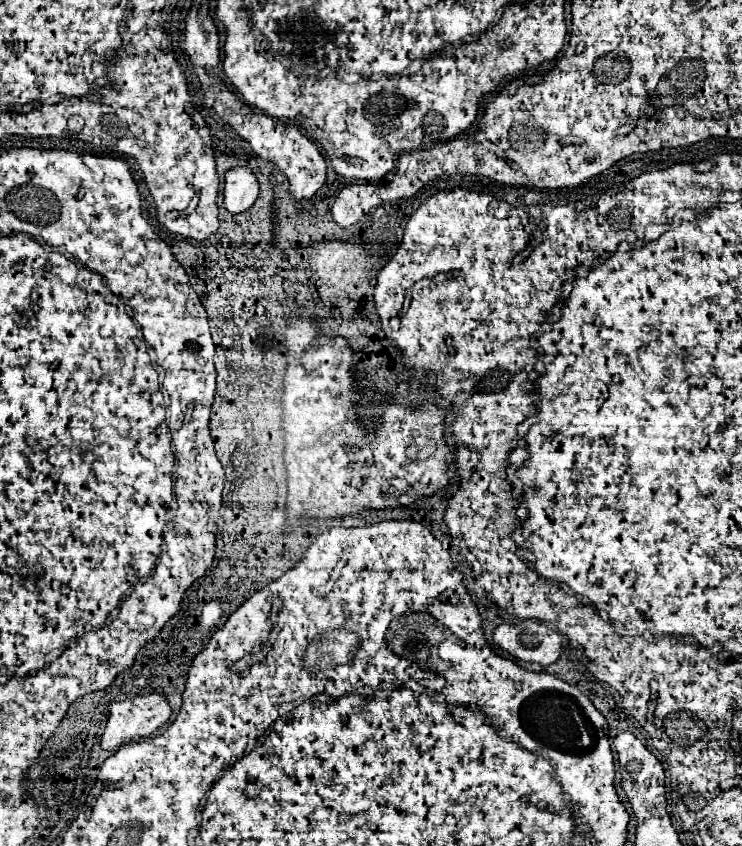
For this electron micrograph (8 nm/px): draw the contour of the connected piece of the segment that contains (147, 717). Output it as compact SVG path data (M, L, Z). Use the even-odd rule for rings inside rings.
M157 693L113 702L109 708L107 726L103 730L101 748L115 750L137 736L151 736L171 718L172 710L168 705L166 698Z

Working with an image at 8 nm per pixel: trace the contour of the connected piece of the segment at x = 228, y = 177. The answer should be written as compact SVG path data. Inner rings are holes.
M237 166L225 174L225 208L231 214L245 212L259 196L259 182L251 168Z

